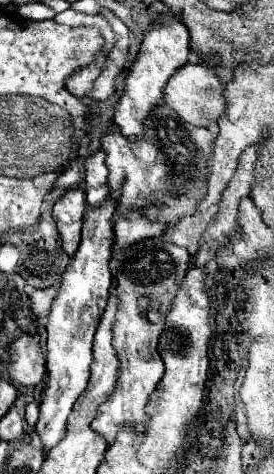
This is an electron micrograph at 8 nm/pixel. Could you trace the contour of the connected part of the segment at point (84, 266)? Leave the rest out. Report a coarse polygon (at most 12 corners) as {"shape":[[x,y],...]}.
{"shape":[[115,202],[89,210],[47,322],[45,454],[87,386]]}

